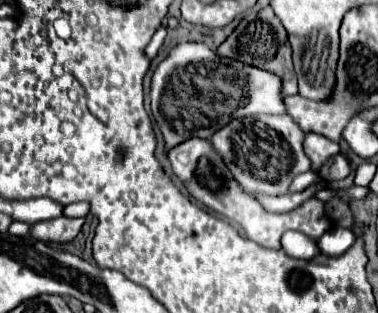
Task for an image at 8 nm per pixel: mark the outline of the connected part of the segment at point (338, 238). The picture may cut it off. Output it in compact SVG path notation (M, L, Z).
M333 227L325 231L321 239L317 239L317 249L325 255L339 255L339 253L345 253L353 245L353 241L355 241L355 235L349 229Z

